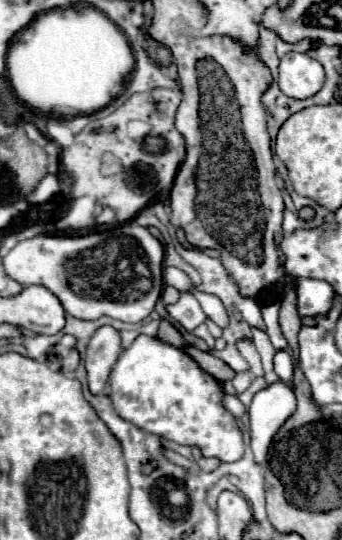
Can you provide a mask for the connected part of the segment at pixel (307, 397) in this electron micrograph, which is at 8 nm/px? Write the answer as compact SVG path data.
M295 368L295 378L293 378L293 384L295 384L295 394L297 394L297 410L293 412L293 416L283 424L283 428L277 432L275 440L281 440L287 432L291 430L297 430L309 422L315 422L319 420L319 408L313 404L311 400L311 392L309 392L309 382L305 380L303 372L299 368Z

